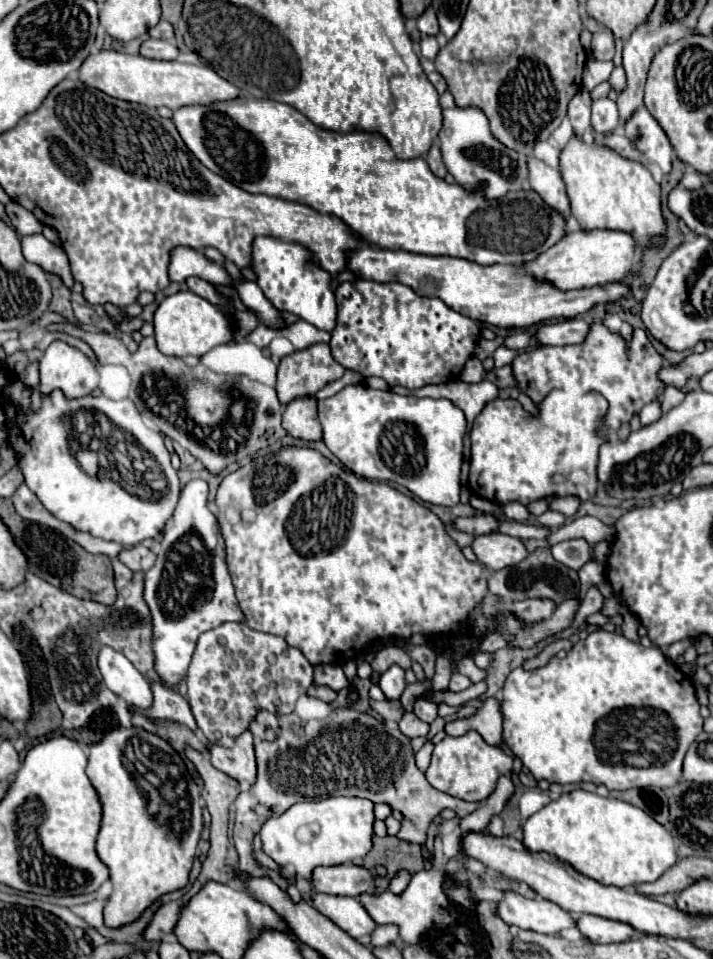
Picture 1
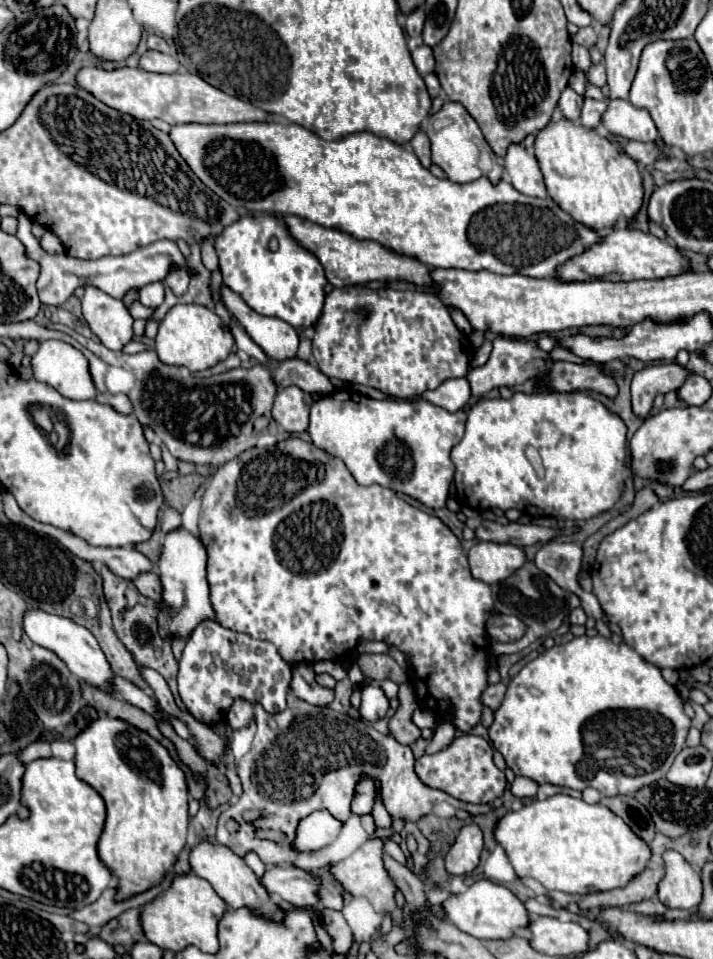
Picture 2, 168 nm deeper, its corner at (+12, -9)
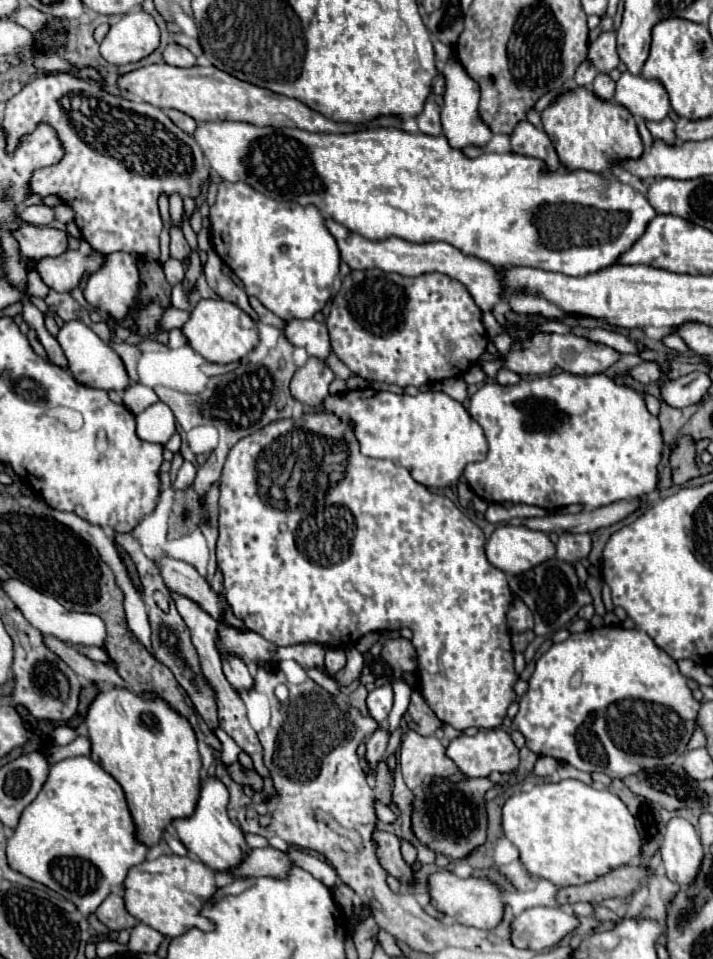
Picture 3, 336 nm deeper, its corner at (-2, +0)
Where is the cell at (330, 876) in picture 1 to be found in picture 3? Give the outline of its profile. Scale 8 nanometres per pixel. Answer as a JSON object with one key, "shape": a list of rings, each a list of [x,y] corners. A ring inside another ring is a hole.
{"shape":[[[252,848],[248,850],[248,854],[242,858],[242,862],[238,866],[234,866],[230,872],[230,876],[242,876],[242,878],[250,878],[250,876],[286,876],[286,870],[292,866],[290,858],[272,848]]]}

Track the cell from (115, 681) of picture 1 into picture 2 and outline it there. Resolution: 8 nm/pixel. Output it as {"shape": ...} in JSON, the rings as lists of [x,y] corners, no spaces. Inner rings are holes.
{"shape":[[[36,609],[36,611],[28,611],[24,615],[24,631],[28,633],[28,637],[34,643],[54,651],[82,683],[92,683],[92,687],[100,687],[102,691],[112,691],[112,683],[114,683],[116,675],[114,675],[110,663],[106,661],[96,637],[86,627],[74,623],[72,619],[66,619],[60,615],[50,615],[46,611]]]}

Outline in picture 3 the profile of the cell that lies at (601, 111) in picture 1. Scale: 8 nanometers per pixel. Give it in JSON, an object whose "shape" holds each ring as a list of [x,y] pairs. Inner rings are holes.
{"shape":[[[598,74],[598,76],[594,78],[592,90],[594,90],[594,94],[596,94],[598,98],[610,100],[610,98],[614,96],[614,82],[612,82],[612,78],[610,78],[608,74]]]}

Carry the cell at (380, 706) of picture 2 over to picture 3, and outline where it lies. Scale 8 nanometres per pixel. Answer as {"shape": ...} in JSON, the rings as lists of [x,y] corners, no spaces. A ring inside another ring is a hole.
{"shape":[[[384,684],[384,686],[374,688],[368,694],[366,706],[368,706],[368,714],[376,722],[384,722],[388,718],[390,710],[392,710],[392,686],[390,684]]]}

